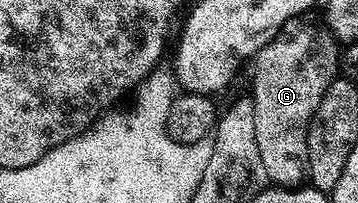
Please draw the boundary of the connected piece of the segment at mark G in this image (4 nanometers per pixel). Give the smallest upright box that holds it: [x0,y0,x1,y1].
[250,18,342,187]

